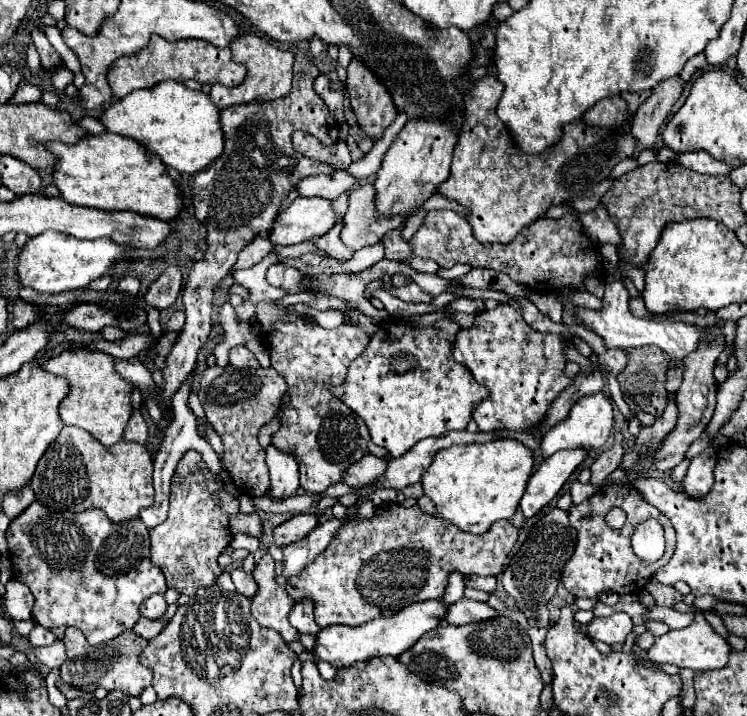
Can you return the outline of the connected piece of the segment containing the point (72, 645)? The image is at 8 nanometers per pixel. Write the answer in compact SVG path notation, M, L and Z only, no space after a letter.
M70 626L66 628L62 642L66 646L68 656L60 668L60 678L72 688L78 688L82 692L94 692L98 686L102 686L106 690L122 690L128 696L140 696L142 690L152 682L152 670L140 664L140 652L144 644L148 644L148 640L136 636L134 630L122 632L114 640L104 642L100 646L92 646L86 642L84 634L78 628Z

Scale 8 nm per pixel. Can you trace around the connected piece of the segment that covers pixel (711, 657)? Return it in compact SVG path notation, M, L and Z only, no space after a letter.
M695 608L696 616L694 616L694 622L692 626L688 628L682 628L682 630L670 630L666 632L664 636L658 636L654 646L648 650L648 656L658 662L658 664L674 664L678 668L690 668L694 672L698 670L716 670L716 668L724 668L724 664L728 662L728 654L730 654L730 648L728 648L728 642L718 636L714 632L714 628L706 622L706 618L702 616L701 610Z

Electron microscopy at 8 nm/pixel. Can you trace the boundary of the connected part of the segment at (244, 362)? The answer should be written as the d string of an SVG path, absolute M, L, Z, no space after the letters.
M246 346L230 348L230 364L236 368L258 368L258 360Z

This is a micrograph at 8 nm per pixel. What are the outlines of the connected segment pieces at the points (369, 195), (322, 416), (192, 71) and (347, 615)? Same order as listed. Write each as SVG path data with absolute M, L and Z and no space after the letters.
M372 182L360 184L348 196L348 212L344 216L344 228L340 238L354 252L380 242L388 230L400 228L406 222L404 216L394 216L394 218L376 216L374 196L376 190Z
M274 300L272 302L258 302L254 318L260 324L260 340L268 348L272 368L286 380L288 394L290 394L290 402L280 404L280 410L278 410L280 428L278 428L278 432L272 434L270 444L274 444L278 450L288 452L296 458L296 462L300 466L300 486L308 494L322 494L322 492L326 492L328 486L340 482L344 468L348 468L348 464L356 462L358 452L360 452L360 456L362 454L386 456L384 448L372 444L372 440L366 432L368 430L366 424L346 404L342 404L330 390L332 386L342 382L350 362L356 360L364 352L370 336L354 324L342 324L334 330L326 330L326 328L318 326L316 320L310 320L308 314L288 314L286 308L278 308Z
M152 36L148 46L132 56L120 56L116 62L112 62L108 70L108 84L112 88L112 94L116 98L124 98L126 94L134 90L152 88L158 82L164 80L196 80L200 84L224 84L224 86L238 86L246 76L244 64L238 64L232 60L230 48L214 48L212 44L204 40L178 40L168 42L160 36Z
M382 504L372 518L342 524L326 552L316 556L316 562L308 564L300 574L288 578L284 588L296 602L302 598L314 600L316 624L320 628L332 624L358 626L380 616L392 616L408 604L440 598L444 594L444 584L448 584L448 572L460 572L462 576L498 576L504 570L504 560L516 540L518 530L512 528L508 520L498 520L484 536L474 536L448 524L444 518L424 514L418 506L404 508L400 504Z

